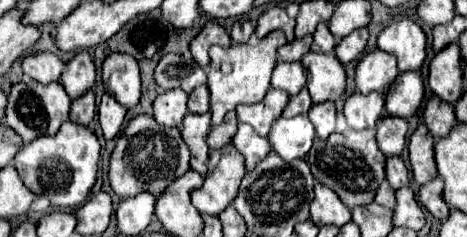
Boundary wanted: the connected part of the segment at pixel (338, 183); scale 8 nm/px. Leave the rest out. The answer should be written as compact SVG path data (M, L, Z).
M347 130L345 134L333 132L327 140L315 138L307 154L307 164L315 180L329 186L347 208L369 204L385 180L385 154L377 148L375 130Z

